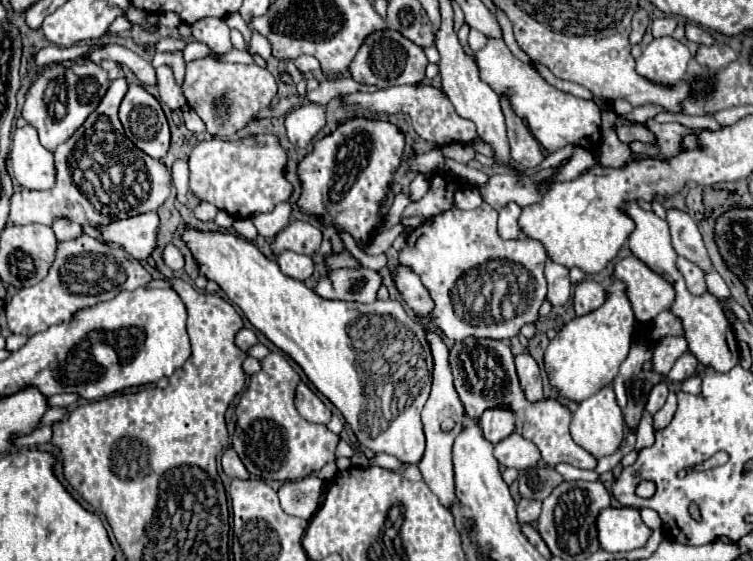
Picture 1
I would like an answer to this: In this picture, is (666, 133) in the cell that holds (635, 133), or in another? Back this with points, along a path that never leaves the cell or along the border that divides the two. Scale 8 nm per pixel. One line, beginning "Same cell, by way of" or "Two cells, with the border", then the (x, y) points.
Two cells, with the border (628, 144), (634, 142), (641, 142), (646, 144), (656, 143), (657, 136), (647, 127)

